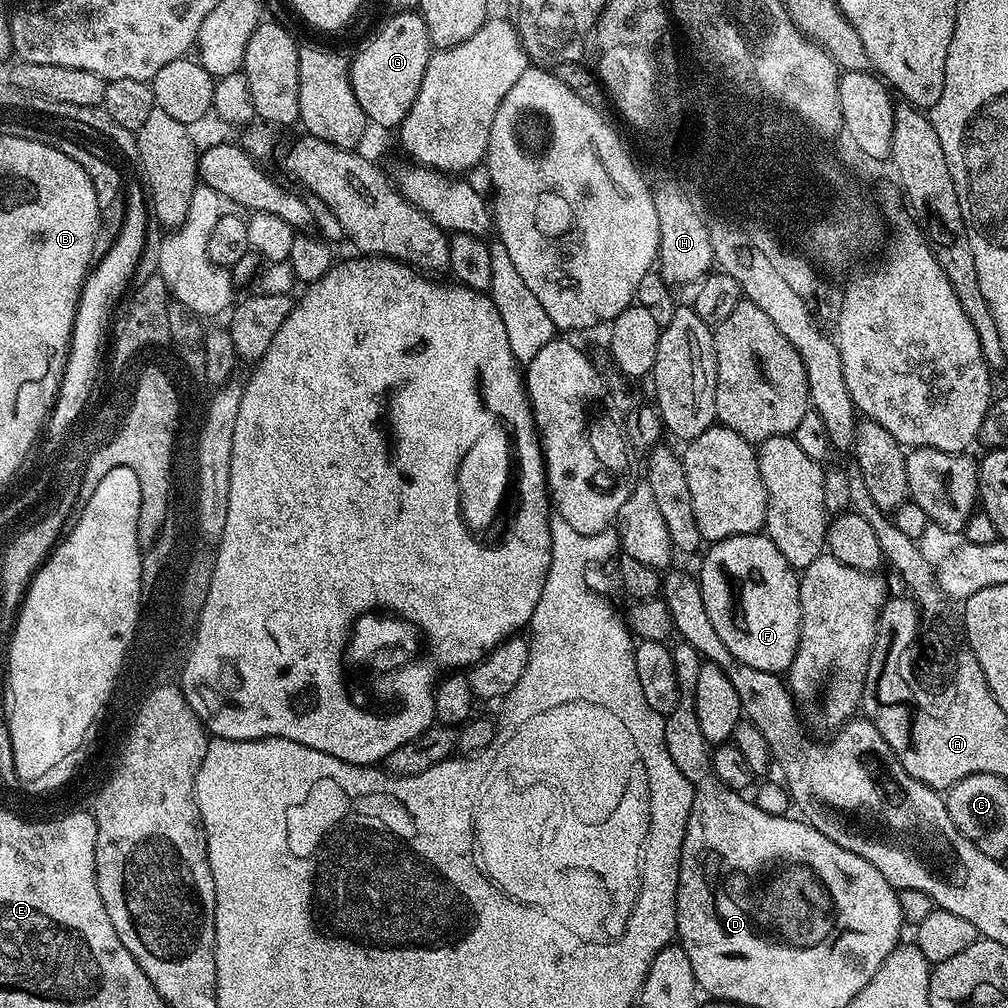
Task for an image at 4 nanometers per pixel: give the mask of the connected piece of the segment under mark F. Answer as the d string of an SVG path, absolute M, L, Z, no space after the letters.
M766 534L751 536L731 536L715 541L708 553L705 551L704 565L698 571L702 602L710 623L718 630L718 638L734 654L738 662L754 670L766 670L777 674L787 673L794 662L796 647L800 645L800 581L797 569L782 558L778 546Z

